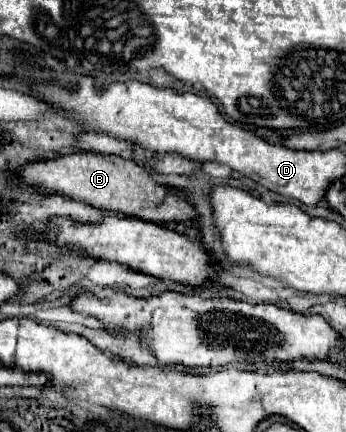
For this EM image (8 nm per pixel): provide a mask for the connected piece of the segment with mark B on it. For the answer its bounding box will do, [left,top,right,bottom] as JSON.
[22,152,198,224]

